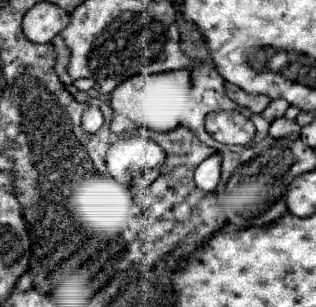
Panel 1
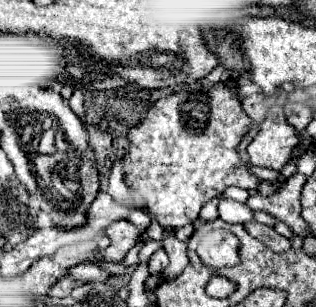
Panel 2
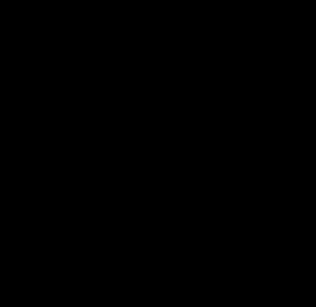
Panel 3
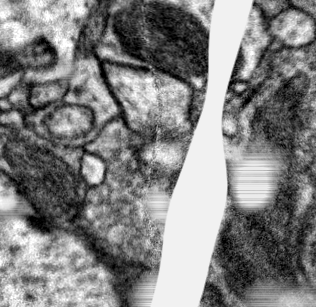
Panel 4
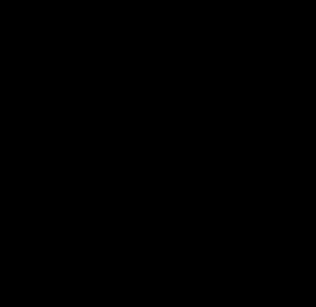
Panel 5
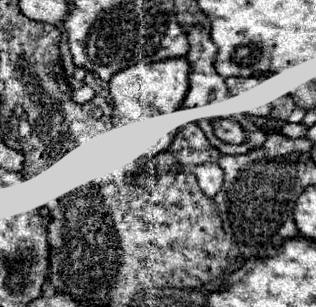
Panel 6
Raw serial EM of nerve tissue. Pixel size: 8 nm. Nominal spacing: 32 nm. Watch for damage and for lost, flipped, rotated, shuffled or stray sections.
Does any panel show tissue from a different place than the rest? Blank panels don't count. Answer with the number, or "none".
2

